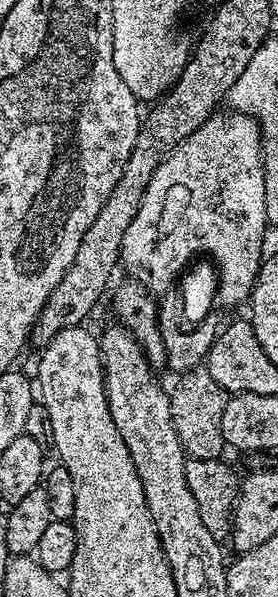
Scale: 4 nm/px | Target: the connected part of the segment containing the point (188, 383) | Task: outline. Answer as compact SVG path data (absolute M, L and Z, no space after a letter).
M205 365L182 372L176 379L178 381L175 387L171 387L169 391L170 414L184 452L190 458L218 460L226 448L224 436L221 434L221 417L224 415L227 394Z

